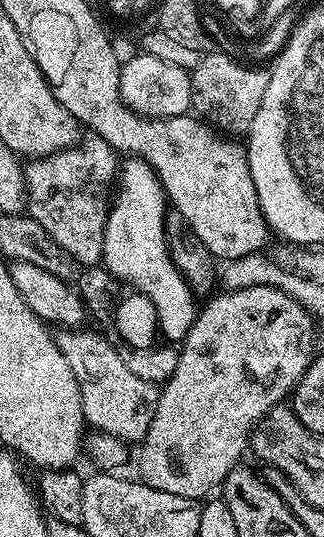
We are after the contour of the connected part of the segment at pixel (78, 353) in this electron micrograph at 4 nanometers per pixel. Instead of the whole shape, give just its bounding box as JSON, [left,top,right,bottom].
[54,326,160,442]

